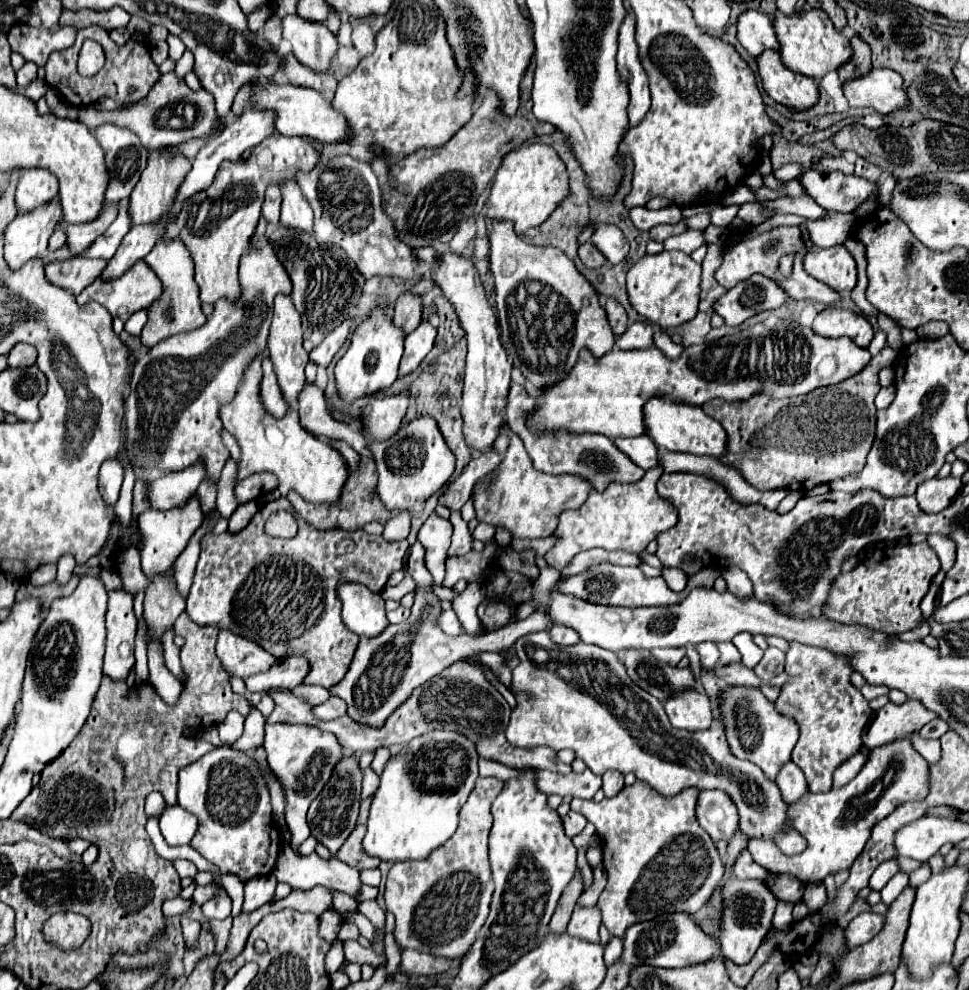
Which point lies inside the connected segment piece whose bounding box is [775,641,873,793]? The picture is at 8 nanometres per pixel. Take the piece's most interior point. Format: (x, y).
(828, 737)

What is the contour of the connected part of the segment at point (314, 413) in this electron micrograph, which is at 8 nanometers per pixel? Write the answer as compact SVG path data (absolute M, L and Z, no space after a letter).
M307 383L299 395L299 419L313 435L327 435L331 439L347 441L361 457L371 457L367 441L359 431L351 431L345 421L337 421L327 409L323 389L315 383Z

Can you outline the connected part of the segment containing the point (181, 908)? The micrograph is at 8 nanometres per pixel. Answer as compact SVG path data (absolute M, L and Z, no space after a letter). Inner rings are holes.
M175 897L163 903L163 913L165 917L173 917L173 915L183 915L193 907L193 899L183 899L183 897Z

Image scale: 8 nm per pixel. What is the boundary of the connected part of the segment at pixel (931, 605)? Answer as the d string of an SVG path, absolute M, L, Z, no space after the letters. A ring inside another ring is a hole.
M931 583L931 585L929 585L927 595L925 595L925 597L923 597L923 601L921 601L921 611L923 611L925 619L933 613L933 609L935 609L935 605L937 605L937 593L939 593L939 587Z

